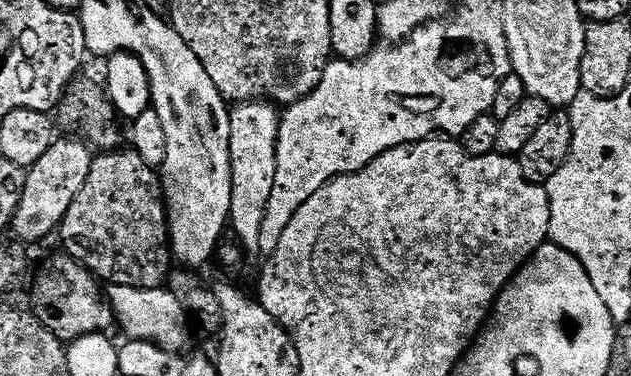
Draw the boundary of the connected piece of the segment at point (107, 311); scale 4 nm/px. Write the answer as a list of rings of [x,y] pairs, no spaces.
[[[66,252],[58,253],[44,264],[40,274],[38,271],[34,275],[29,299],[35,319],[45,324],[45,328],[49,328],[49,332],[53,332],[53,336],[57,336],[64,344],[75,342],[86,334],[110,331],[110,326],[116,325],[115,313],[99,279]]]

